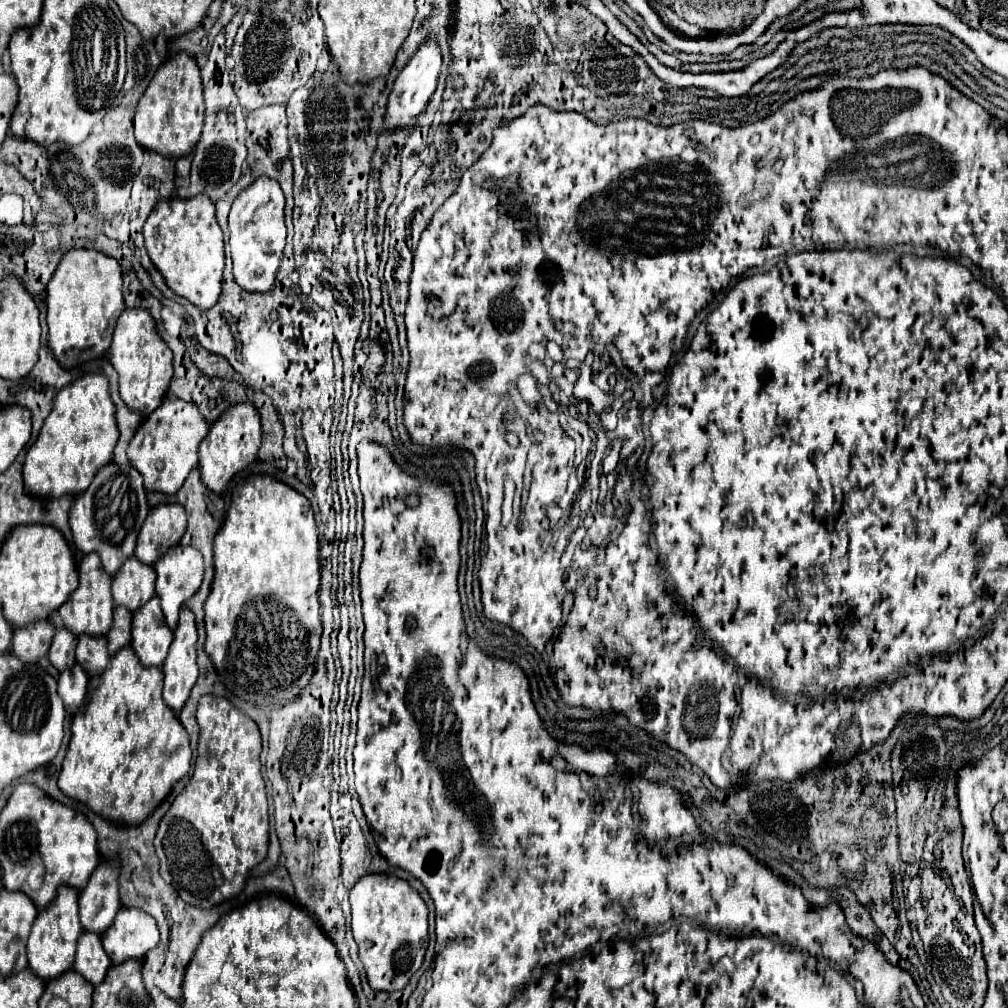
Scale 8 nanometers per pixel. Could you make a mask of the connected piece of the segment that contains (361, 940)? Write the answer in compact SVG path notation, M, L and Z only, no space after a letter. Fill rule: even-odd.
M368 874L350 890L352 932L358 942L358 954L366 970L368 984L378 992L404 990L410 978L420 970L428 946L428 908L424 900L406 882L386 876Z

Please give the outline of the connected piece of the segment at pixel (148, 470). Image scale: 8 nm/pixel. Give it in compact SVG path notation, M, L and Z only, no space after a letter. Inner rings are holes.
M166 396L158 410L154 410L138 426L128 444L128 460L142 474L144 488L150 492L174 494L178 486L182 486L190 470L198 464L198 446L208 430L208 422L202 418L200 410L194 404Z

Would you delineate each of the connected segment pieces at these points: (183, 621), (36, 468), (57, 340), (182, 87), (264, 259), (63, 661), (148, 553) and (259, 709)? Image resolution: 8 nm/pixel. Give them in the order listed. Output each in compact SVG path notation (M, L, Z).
M182 606L180 622L174 630L174 642L162 664L164 672L164 702L172 710L180 710L190 696L190 690L198 678L196 666L196 618L188 606Z
M84 374L64 386L52 404L48 418L38 434L38 440L26 452L22 466L24 490L34 496L60 498L64 494L80 494L90 486L98 468L112 460L112 450L118 440L114 420L114 402L108 390L108 378L102 374Z
M74 248L66 252L46 288L48 304L48 346L62 366L72 368L96 356L104 356L110 348L114 322L124 310L122 268L102 252Z
M178 52L172 58L164 60L162 66L152 76L146 92L142 94L136 116L134 130L140 146L154 150L168 158L182 158L192 152L196 146L204 124L204 98L202 98L202 78L196 66L196 60Z
M268 176L256 178L248 188L244 188L230 210L230 250L234 262L234 280L248 292L266 292L274 286L278 272L278 260L286 244L286 224L284 224L284 194Z
M56 626L52 646L48 650L48 658L50 658L52 666L58 668L58 670L72 666L76 662L74 650L76 650L76 636L70 634L70 630L66 630L64 626Z
M158 504L144 520L134 556L144 564L154 564L170 546L176 546L186 530L186 512L178 504Z
M252 474L248 478L244 478L232 492L232 502L226 514L226 520L222 524L222 528L218 530L216 538L214 538L214 582L212 582L212 590L210 596L204 604L204 612L206 612L206 654L210 654L216 672L220 674L222 684L232 690L238 698L246 700L248 704L252 704L254 712L248 712L248 716L252 716L254 720L258 720L262 724L262 738L266 742L266 718L270 714L272 708L284 706L288 702L292 702L302 688L308 684L310 676L314 674L314 658L318 654L320 648L320 636L322 636L322 622L320 622L320 602L318 602L318 588L320 588L320 560L318 560L318 530L316 530L316 522L314 522L314 512L310 502L306 500L306 496L298 494L294 488L282 484L280 480L266 476L266 474Z

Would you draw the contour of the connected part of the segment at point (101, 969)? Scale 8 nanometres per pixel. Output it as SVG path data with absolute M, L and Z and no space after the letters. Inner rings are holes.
M82 932L76 946L74 970L78 970L92 986L98 986L110 968L110 958L102 950L102 942L98 934Z

